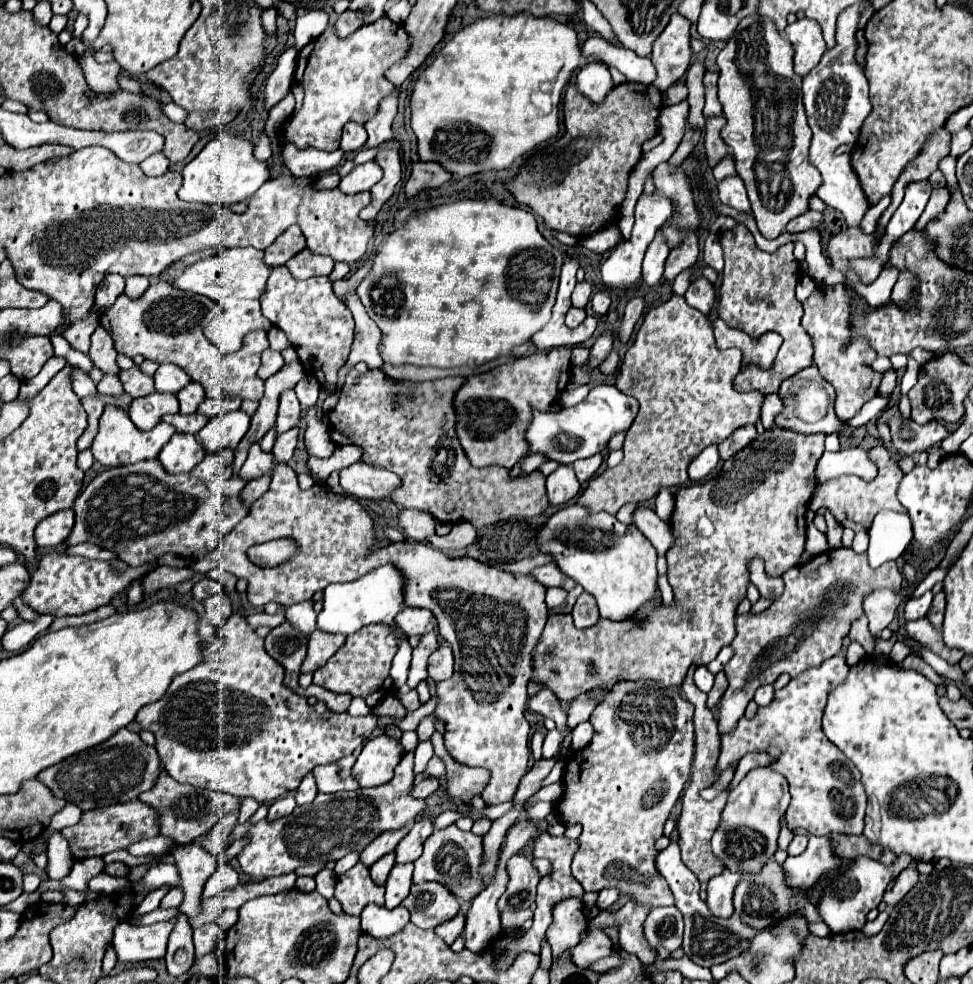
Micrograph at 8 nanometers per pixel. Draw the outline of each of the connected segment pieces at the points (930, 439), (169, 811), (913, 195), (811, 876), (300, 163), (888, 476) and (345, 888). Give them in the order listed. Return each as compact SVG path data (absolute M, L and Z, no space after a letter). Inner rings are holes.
M902 417L890 419L890 433L894 449L906 457L934 449L950 435L950 431L938 421L918 425L912 419L902 419Z
M162 771L150 791L144 791L140 801L152 805L160 813L160 833L174 837L178 845L186 845L198 835L210 831L222 815L230 815L240 809L242 799L232 797L230 793L220 793L220 791L210 791L210 789L194 789L190 785L180 785L174 781L166 771Z
M912 181L906 185L904 189L904 201L900 203L900 207L896 209L896 213L892 215L888 229L886 229L886 241L880 243L878 247L878 255L886 257L886 249L890 249L890 245L902 237L902 233L906 233L922 215L928 199L930 199L932 187L928 181Z
M810 835L808 849L798 857L788 857L782 865L784 883L790 889L800 889L800 895L806 897L808 889L814 887L820 877L826 873L838 871L842 859L834 853L834 843L830 837L814 837Z
M286 143L284 149L282 149L282 155L284 155L286 165L288 165L292 175L312 177L312 175L320 175L324 171L328 173L328 171L336 169L340 165L340 159L342 159L344 151L338 149L334 153L322 153L314 147L300 149L294 143Z
M872 447L868 451L870 459L876 463L878 467L878 475L872 481L864 481L860 477L840 477L838 481L830 481L824 487L818 489L818 495L812 497L810 501L810 509L816 513L820 507L826 507L834 513L836 521L842 523L844 527L852 527L856 529L856 525L862 525L862 521L872 521L872 517L884 509L890 511L900 511L900 513L908 513L908 509L898 501L898 485L904 477L904 473L900 471L900 467L896 463L890 461L888 451L884 447Z
M356 863L350 871L346 871L336 879L334 897L342 903L342 909L348 915L358 917L368 903L384 905L384 887L374 885L368 867Z

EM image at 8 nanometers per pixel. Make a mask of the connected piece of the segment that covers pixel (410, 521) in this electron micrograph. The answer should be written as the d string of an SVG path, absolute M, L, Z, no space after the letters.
M404 509L400 511L400 525L404 527L406 535L416 539L416 541L428 541L428 537L432 537L436 533L436 519L424 511L412 511L412 509Z

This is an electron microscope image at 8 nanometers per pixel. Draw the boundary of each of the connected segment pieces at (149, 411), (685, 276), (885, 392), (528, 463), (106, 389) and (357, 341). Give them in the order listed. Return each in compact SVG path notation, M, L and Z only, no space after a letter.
M152 393L146 397L136 397L130 403L128 415L134 421L134 425L142 431L154 429L162 415L166 413L178 413L178 399L170 393Z
M690 267L690 269L684 269L678 277L676 277L676 281L674 281L674 287L672 287L672 291L676 291L676 293L686 293L686 289L688 289L688 285L690 285L690 279L692 279L692 275L696 273L696 267Z
M891 369L883 374L883 379L881 381L878 395L881 397L891 398L894 387L897 383L896 372L891 372Z
M536 453L526 458L521 464L521 471L519 475L525 475L538 469L543 463L547 462L548 459L541 453Z
M104 375L104 379L98 383L98 393L102 395L124 395L124 389L122 389L122 383L116 375Z
M348 295L346 297L346 305L354 315L356 321L356 337L354 337L354 345L352 345L352 353L346 361L346 365L338 371L338 385L334 389L334 393L330 393L324 401L324 413L330 413L334 409L334 403L338 403L340 397L340 389L346 381L346 375L350 373L355 365L360 361L366 361L370 369L380 369L382 367L382 355L380 355L380 345L382 345L382 331L378 329L378 325L368 317L362 301L358 299L358 295Z

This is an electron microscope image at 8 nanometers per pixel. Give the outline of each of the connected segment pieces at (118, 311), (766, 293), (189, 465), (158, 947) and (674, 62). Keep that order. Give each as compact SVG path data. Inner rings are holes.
M168 281L152 283L142 297L132 299L126 293L118 295L116 303L100 315L100 323L114 339L118 353L126 357L144 355L156 363L174 363L182 367L192 381L204 385L206 397L240 397L260 401L264 381L258 377L260 355L270 347L265 331L254 331L244 341L244 349L234 355L222 355L218 347L204 335L204 327L216 317L218 305L210 297L186 293Z
M738 225L720 235L724 249L724 271L722 285L718 295L718 317L732 325L734 329L742 329L752 337L760 337L766 331L776 331L784 337L780 353L774 361L774 369L760 369L756 365L746 367L734 379L738 391L758 389L760 393L778 393L780 383L798 371L812 365L812 339L802 329L800 319L804 315L802 303L796 299L796 283L800 279L798 261L792 255L792 243L782 245L776 253L766 253L758 249L754 235L746 229L746 225Z
M174 433L174 437L162 447L158 459L164 465L168 473L190 473L202 459L206 457L206 451L202 451L202 445L194 435L186 433Z
M176 919L160 921L154 925L134 927L130 923L120 923L114 929L114 949L118 959L124 963L138 963L160 959L166 953L166 943L176 925Z
M674 13L652 45L650 59L658 71L654 87L666 91L672 83L676 83L688 71L690 57L690 21L680 13Z

